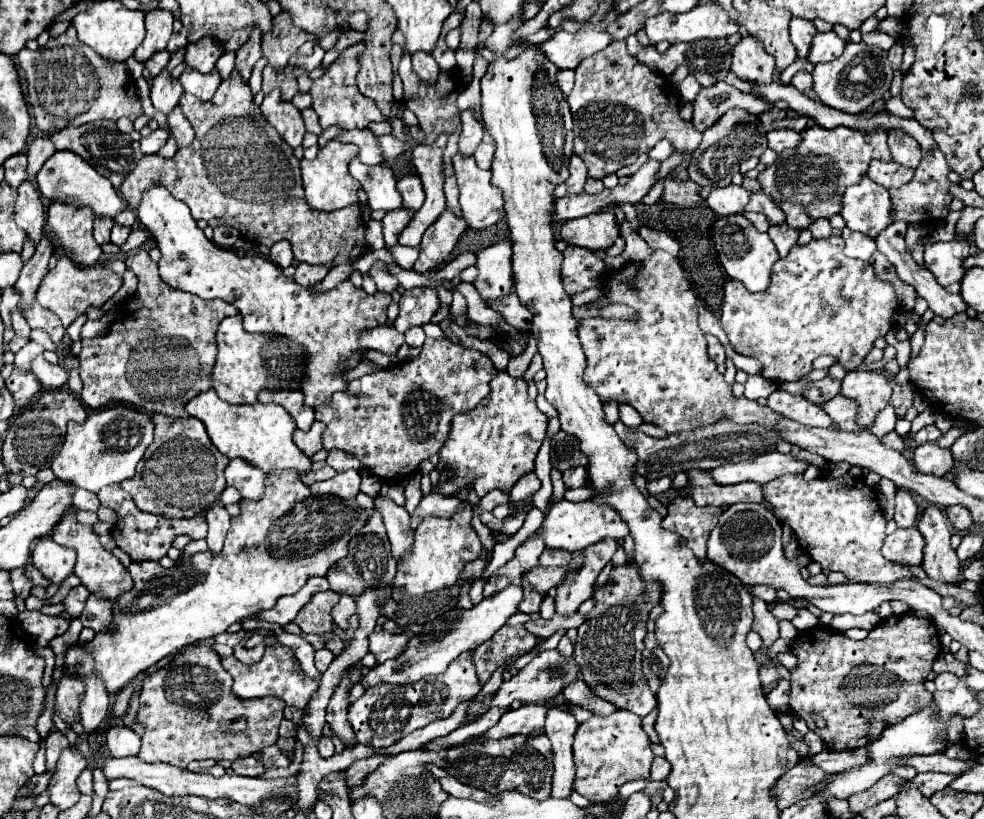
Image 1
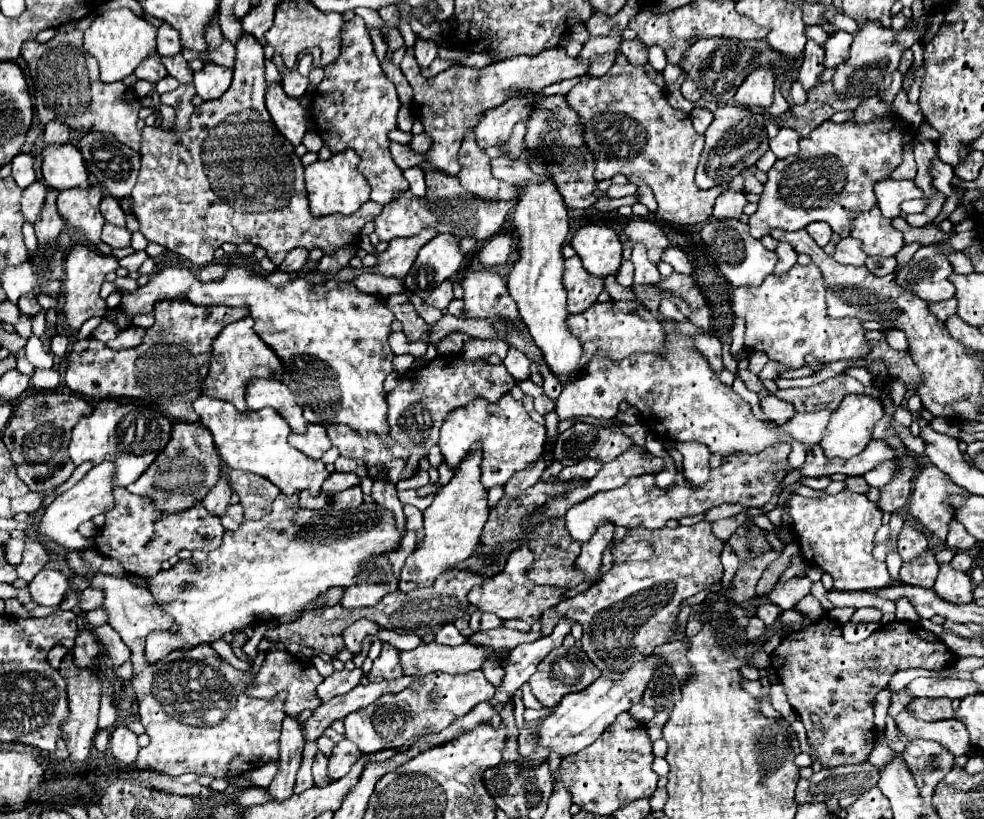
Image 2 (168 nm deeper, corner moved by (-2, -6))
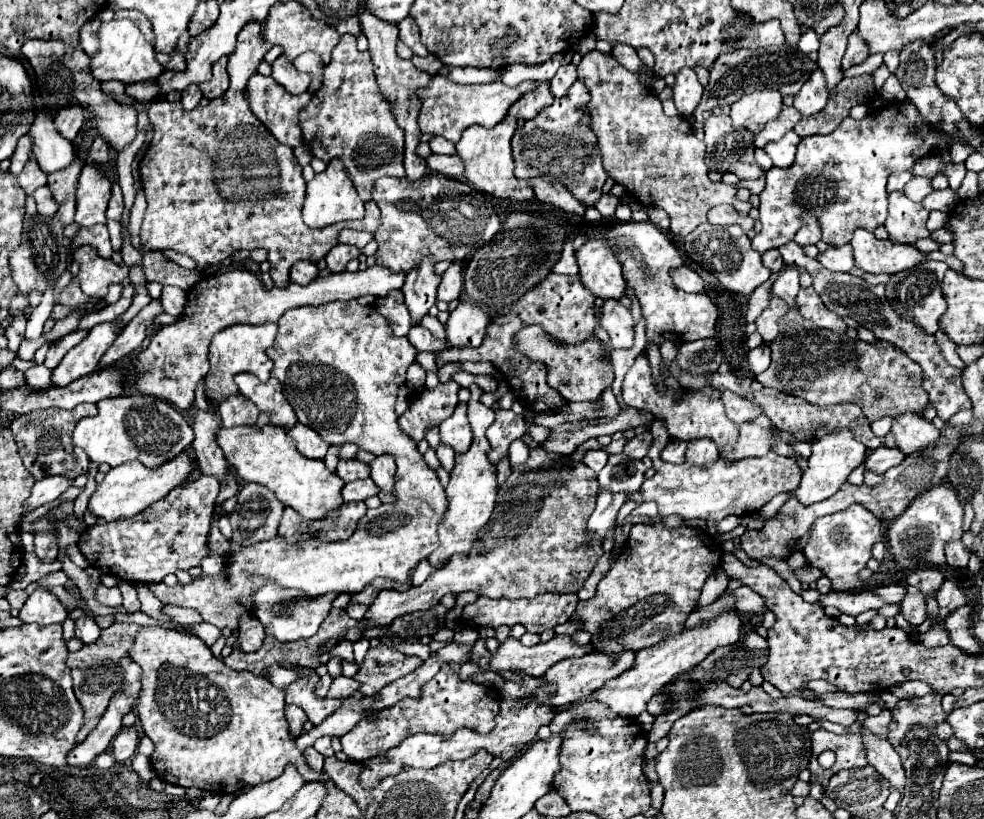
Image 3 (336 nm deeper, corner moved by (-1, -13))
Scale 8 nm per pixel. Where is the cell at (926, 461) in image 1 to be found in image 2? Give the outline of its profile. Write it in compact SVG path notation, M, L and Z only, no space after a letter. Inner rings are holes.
M929 463L915 479L907 515L913 517L923 531L929 531L945 541L949 523L955 519L953 509L947 509L947 499L961 493L965 493L963 487L951 483L943 471Z

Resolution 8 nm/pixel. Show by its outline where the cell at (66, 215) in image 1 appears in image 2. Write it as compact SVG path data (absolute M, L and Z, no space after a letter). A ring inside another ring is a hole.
M89 185L85 189L67 189L59 193L57 205L61 215L67 223L79 227L83 231L83 241L91 247L95 247L101 241L101 229L103 229L103 215L99 211L99 203L103 199L103 187Z

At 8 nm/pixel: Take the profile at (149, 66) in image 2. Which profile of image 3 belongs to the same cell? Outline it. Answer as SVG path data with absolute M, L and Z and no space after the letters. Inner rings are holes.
M150 80L150 82L134 82L126 88L128 96L136 98L138 102L150 102L158 96L158 80Z

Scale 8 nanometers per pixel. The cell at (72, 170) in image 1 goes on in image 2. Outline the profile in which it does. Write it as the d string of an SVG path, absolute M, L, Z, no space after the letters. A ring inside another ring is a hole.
M47 145L41 149L43 157L43 179L45 185L53 189L71 189L71 187L87 187L89 177L85 169L85 161L81 157L81 151L71 145Z

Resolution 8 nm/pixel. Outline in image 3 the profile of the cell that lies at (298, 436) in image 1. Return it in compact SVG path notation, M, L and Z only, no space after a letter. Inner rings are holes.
M296 424L292 430L288 430L290 438L294 438L296 442L296 450L306 456L306 458L314 458L314 460L322 460L326 456L328 450L328 442L322 440L320 434L314 434L314 430L310 430L308 426Z

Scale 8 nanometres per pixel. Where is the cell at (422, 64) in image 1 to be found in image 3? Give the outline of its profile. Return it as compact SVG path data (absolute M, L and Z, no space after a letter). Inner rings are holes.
M408 16L404 18L400 24L398 24L398 30L400 30L400 40L410 46L410 50L422 58L426 58L430 52L426 50L426 46L420 42L420 30L416 26L416 22Z

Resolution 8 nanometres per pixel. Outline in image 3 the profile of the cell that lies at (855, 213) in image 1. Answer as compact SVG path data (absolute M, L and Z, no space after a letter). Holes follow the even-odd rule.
M858 228L850 242L854 248L854 262L858 268L870 274L894 274L908 270L924 260L920 250L912 244L894 244L892 240L880 240L872 232Z

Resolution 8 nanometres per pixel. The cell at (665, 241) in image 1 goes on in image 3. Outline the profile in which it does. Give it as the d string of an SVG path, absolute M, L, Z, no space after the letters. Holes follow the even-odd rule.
M678 266L678 268L670 270L670 278L672 278L674 286L678 286L684 292L704 292L702 278L688 266Z

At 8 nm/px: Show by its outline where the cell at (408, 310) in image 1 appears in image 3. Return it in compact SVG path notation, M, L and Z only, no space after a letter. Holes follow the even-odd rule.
M454 262L442 276L442 284L438 286L436 300L440 302L452 302L462 292L462 264Z

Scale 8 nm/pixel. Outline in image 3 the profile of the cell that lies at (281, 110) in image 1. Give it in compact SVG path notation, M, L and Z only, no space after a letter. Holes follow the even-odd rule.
M256 74L248 80L248 86L246 86L246 98L250 102L250 108L252 112L262 120L262 124L274 134L274 138L280 142L280 144L288 144L292 148L300 146L302 144L302 130L298 126L298 114L300 110L310 102L310 94L304 92L300 96L290 96L286 94L286 90L282 90L282 86L278 86L278 82L274 82L272 76L262 76L262 74Z

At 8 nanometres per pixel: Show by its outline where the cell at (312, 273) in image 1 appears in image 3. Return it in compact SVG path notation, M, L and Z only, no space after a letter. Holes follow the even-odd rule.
M338 244L334 246L328 256L324 258L326 260L326 266L330 272L342 272L346 268L346 264L352 260L352 258L358 258L360 256L360 250L356 246L348 246L348 244Z

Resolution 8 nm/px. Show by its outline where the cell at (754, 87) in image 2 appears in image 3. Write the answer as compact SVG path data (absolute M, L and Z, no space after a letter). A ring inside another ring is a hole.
M762 90L744 94L730 106L730 118L736 128L744 126L758 134L766 122L774 120L782 110L782 96L776 90Z

